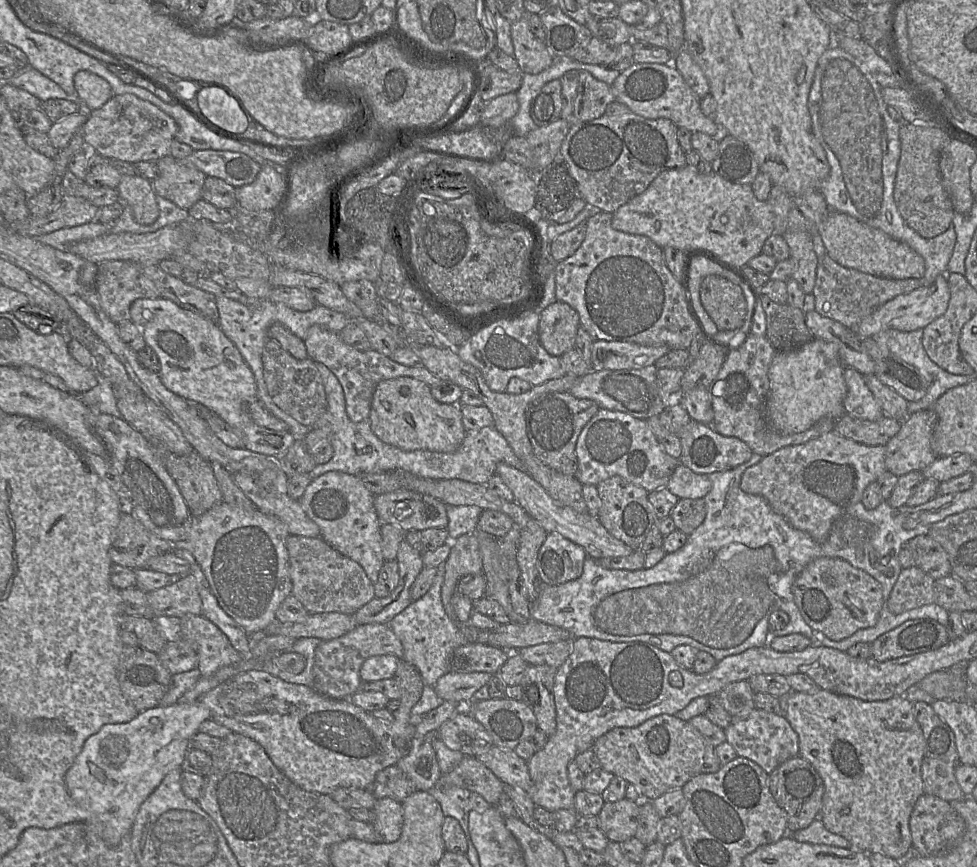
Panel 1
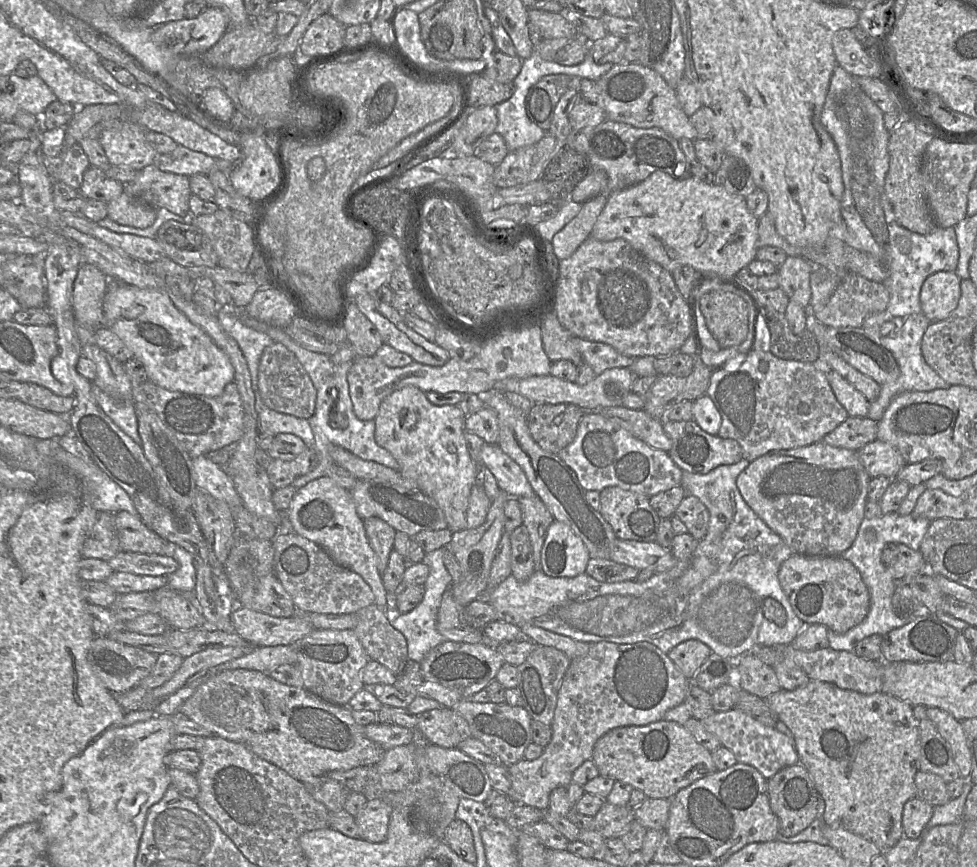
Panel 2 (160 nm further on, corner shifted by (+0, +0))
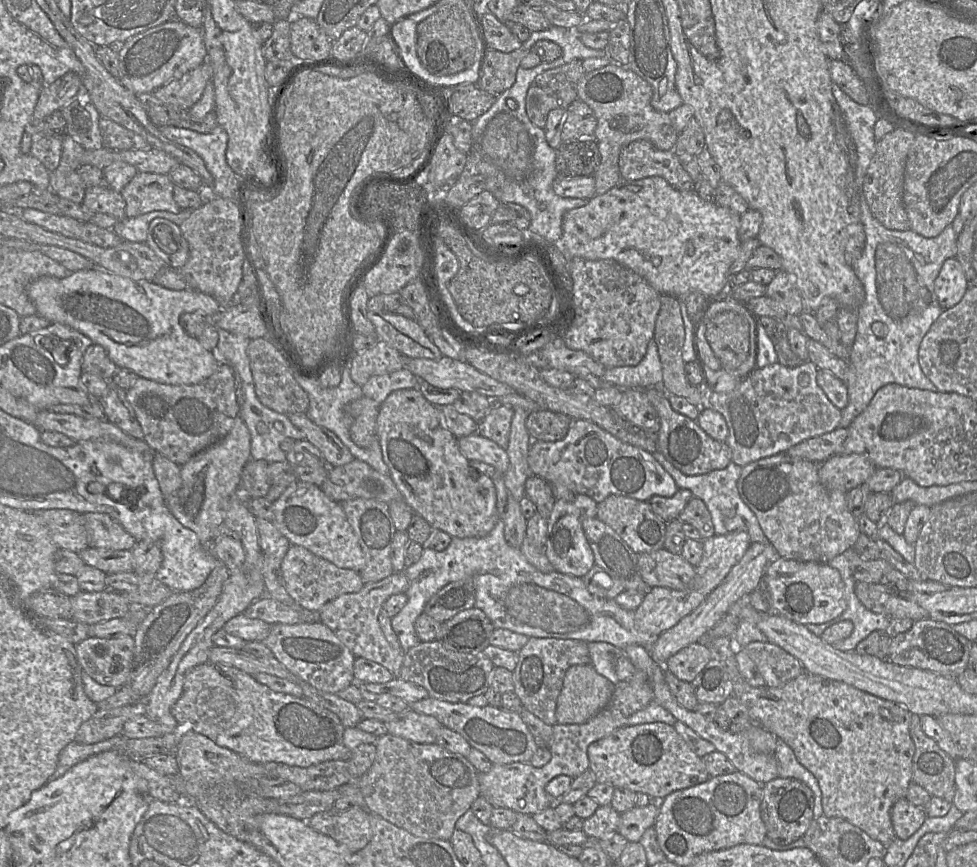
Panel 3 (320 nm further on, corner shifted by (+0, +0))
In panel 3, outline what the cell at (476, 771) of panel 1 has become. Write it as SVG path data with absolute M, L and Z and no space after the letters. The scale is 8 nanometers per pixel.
M390 733L378 737L376 742L376 757L371 767L358 779L358 787L365 801L365 808L370 813L380 815L386 821L396 825L399 828L410 832L411 834L431 839L449 840L455 830L457 820L470 809L472 803L480 796L479 771L471 762L459 753L453 753L437 744L416 743L411 740L401 738Z

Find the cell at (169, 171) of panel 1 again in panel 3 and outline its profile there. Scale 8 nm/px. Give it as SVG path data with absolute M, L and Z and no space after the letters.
M138 172L121 191L126 203L126 217L134 218L152 211L167 211L178 214L182 209L173 198L174 186L168 175Z

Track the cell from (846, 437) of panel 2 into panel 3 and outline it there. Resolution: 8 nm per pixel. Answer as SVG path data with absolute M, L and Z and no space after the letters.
M836 428L829 433L803 441L786 453L791 457L822 463L834 455L840 455L847 436L848 428Z

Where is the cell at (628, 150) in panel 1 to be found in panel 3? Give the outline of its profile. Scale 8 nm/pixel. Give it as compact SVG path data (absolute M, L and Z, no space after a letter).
M636 140L626 145L621 150L618 166L622 180L661 176L677 190L693 190L694 181L680 163L679 156L672 150L660 150L647 140Z

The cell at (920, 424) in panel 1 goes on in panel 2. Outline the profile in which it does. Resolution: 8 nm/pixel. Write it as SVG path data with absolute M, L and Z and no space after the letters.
M874 440L858 450L860 462L871 478L895 478L906 465L901 453L891 444Z

